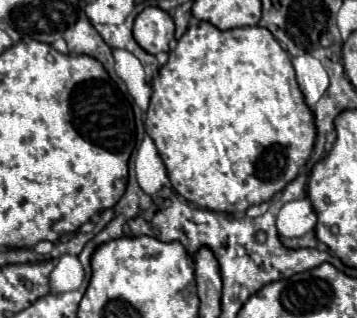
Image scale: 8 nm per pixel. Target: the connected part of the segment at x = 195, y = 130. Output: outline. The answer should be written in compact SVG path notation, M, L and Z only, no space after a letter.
M199 22L195 26L189 26L187 32L179 38L177 46L169 52L167 64L161 66L159 72L153 76L151 88L153 88L153 94L151 94L151 104L147 108L145 130L153 138L157 150L159 150L159 156L167 168L173 188L187 202L195 202L197 206L209 208L213 212L229 212L229 214L245 212L249 206L261 204L261 202L269 200L271 196L275 196L279 190L283 190L297 176L299 168L309 160L309 154L311 154L315 138L317 138L315 116L313 116L313 112L309 112L309 106L305 104L305 98L301 96L289 54L279 46L279 42L273 38L273 34L267 28L243 26L243 28L233 28L233 30L219 30L209 22Z

